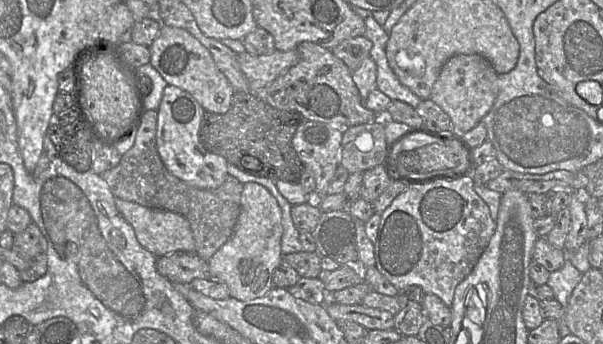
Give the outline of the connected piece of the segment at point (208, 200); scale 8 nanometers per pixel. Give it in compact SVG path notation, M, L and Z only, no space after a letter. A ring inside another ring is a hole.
M147 110L136 132L134 145L122 155L116 167L104 172L101 176L116 198L184 216L190 224L195 242L195 253L208 261L233 234L240 214L243 184L228 175L218 188L205 190L193 187L173 176L166 169L156 148L157 121L157 111Z

